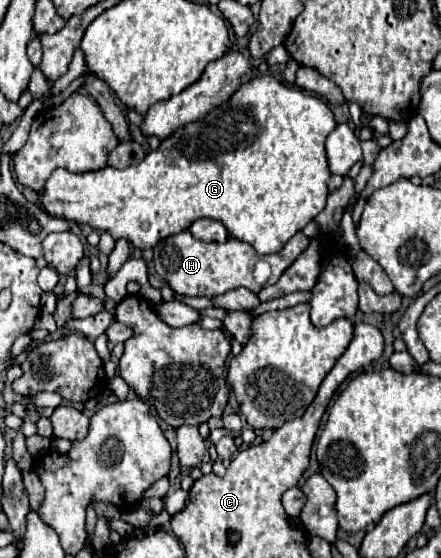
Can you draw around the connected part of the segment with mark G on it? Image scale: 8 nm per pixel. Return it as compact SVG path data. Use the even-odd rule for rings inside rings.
M255 76L249 82L241 84L241 88L227 102L223 102L219 108L213 108L205 118L201 118L197 122L191 122L191 124L187 124L183 128L177 128L171 136L163 138L161 144L159 144L159 148L157 150L151 150L143 158L143 162L139 166L129 166L125 170L117 170L117 168L107 166L107 168L95 170L95 172L85 172L85 174L73 174L73 172L67 172L63 168L55 170L51 174L51 178L47 180L47 184L45 184L45 190L39 194L41 196L41 204L45 206L45 212L51 214L51 216L61 216L61 218L73 220L77 224L89 224L91 228L105 230L115 240L125 238L127 242L131 242L139 250L153 248L159 240L167 238L171 234L177 234L177 232L187 230L199 218L213 218L213 220L221 220L227 226L227 230L229 230L229 234L233 238L251 244L257 250L257 254L263 254L263 256L265 254L273 254L273 252L279 252L285 246L285 242L295 232L303 230L325 208L325 200L327 200L327 194L329 194L327 192L327 182L329 182L329 176L331 176L329 166L327 166L327 156L325 156L325 138L327 138L327 134L335 126L337 124L335 124L333 112L317 96L303 94L303 90L299 90L299 88L289 88L289 86L281 84L273 76Z

